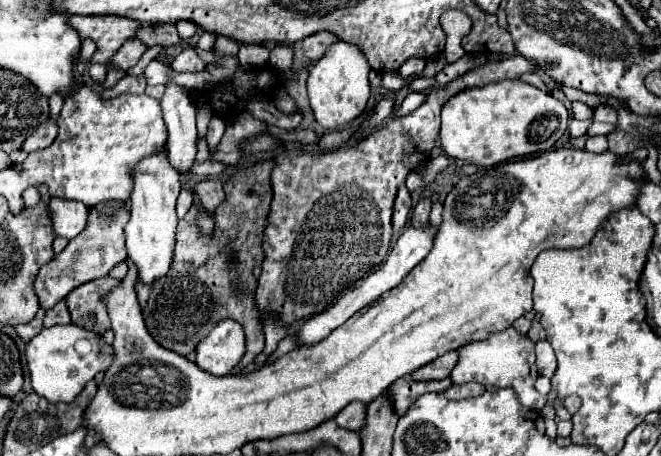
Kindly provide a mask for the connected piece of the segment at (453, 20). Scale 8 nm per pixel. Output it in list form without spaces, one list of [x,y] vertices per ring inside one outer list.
[[[449,10],[441,16],[441,26],[447,34],[447,46],[445,46],[445,58],[449,62],[457,62],[465,50],[461,48],[461,40],[471,32],[471,18],[461,10]]]

